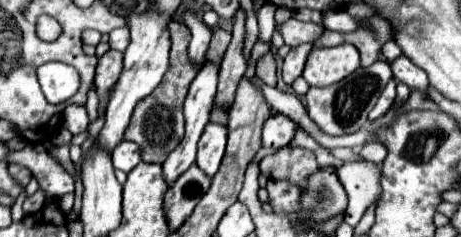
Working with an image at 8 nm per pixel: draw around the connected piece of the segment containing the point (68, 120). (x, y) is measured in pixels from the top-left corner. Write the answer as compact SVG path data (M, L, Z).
M69 105L69 107L65 109L65 113L63 113L61 125L63 125L65 129L69 129L73 135L85 131L87 125L89 125L89 117L87 117L85 107L83 107L83 105Z

